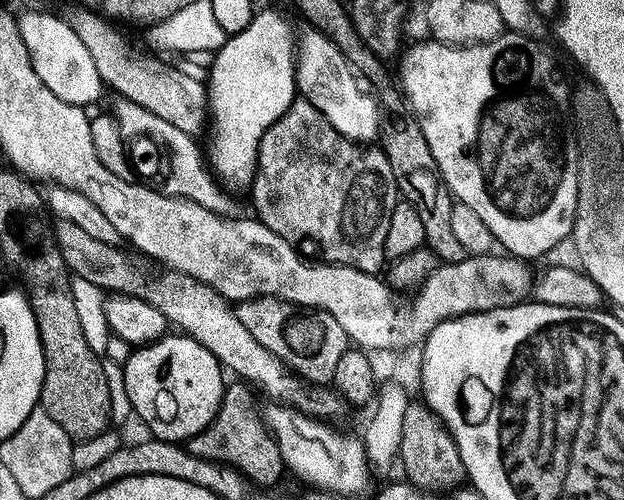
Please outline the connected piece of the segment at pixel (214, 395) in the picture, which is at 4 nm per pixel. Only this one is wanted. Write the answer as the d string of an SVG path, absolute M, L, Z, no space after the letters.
M165 335L135 348L121 366L122 385L134 413L159 441L184 443L208 427L218 414L224 392L223 366L194 337Z

